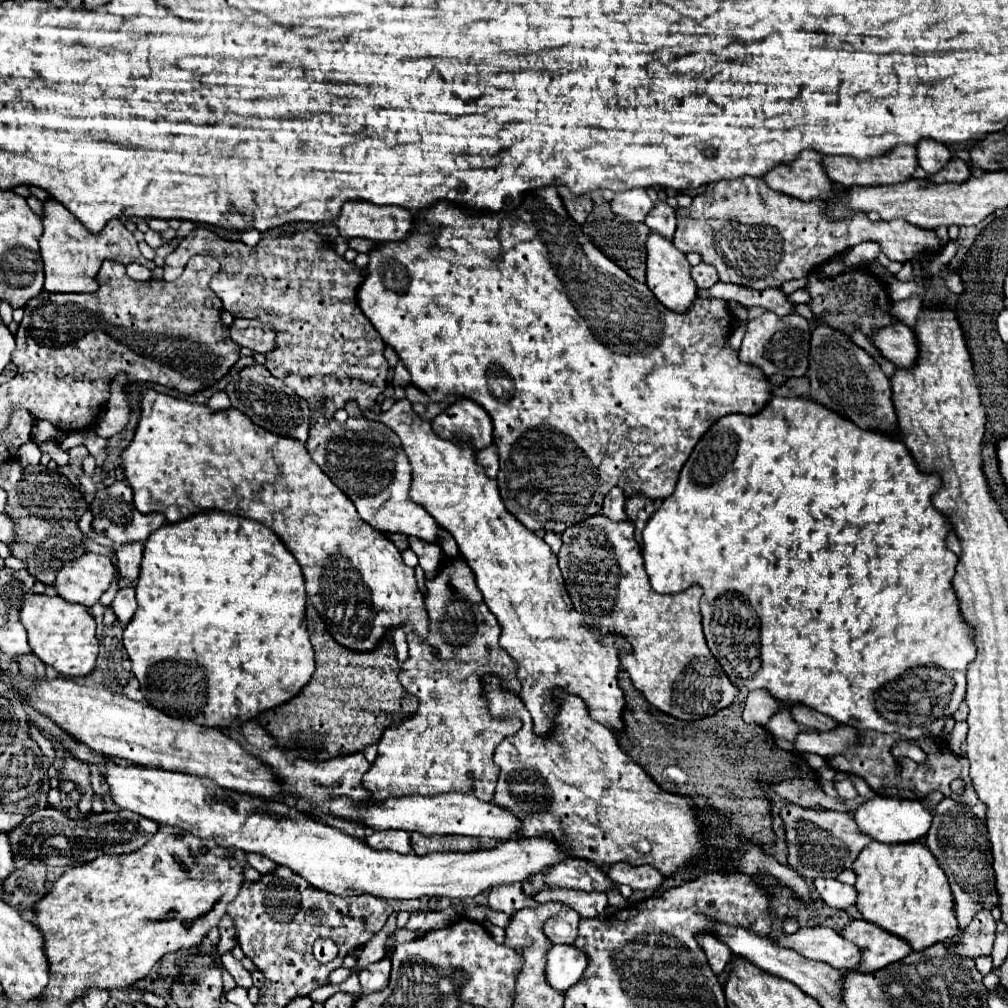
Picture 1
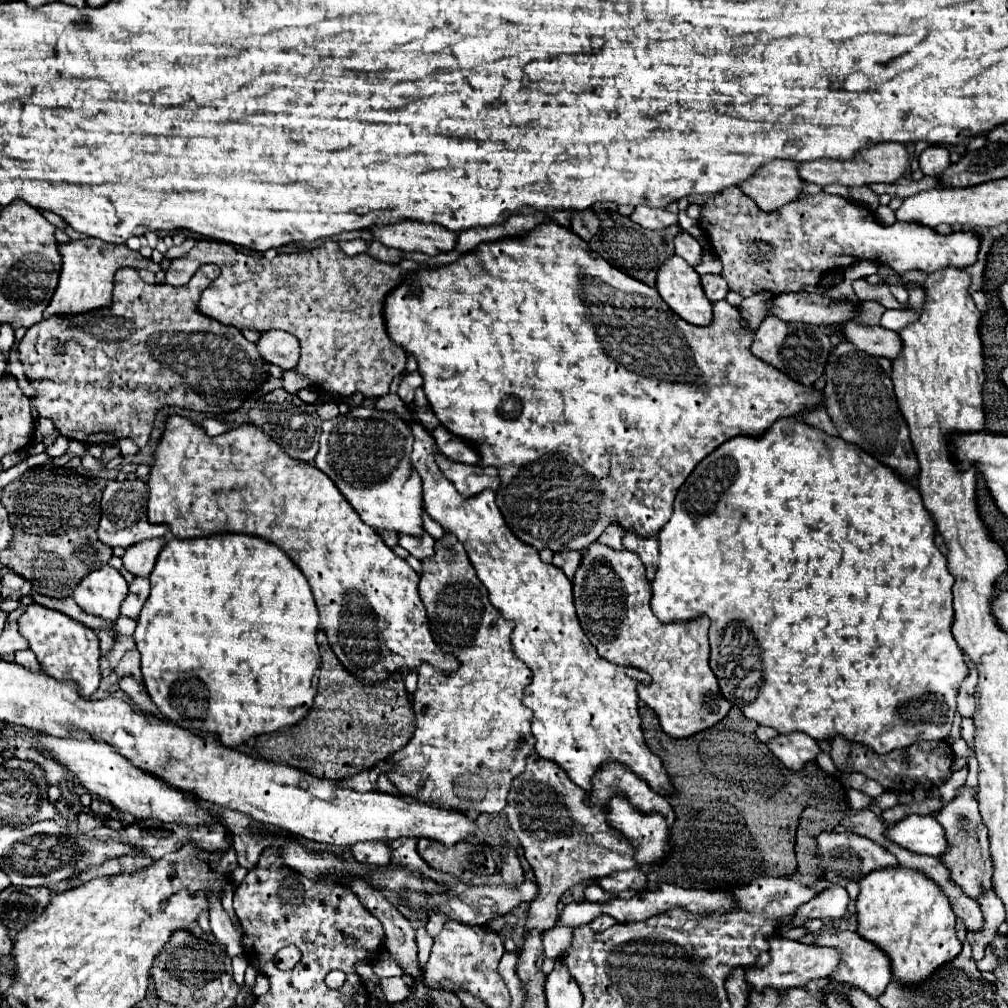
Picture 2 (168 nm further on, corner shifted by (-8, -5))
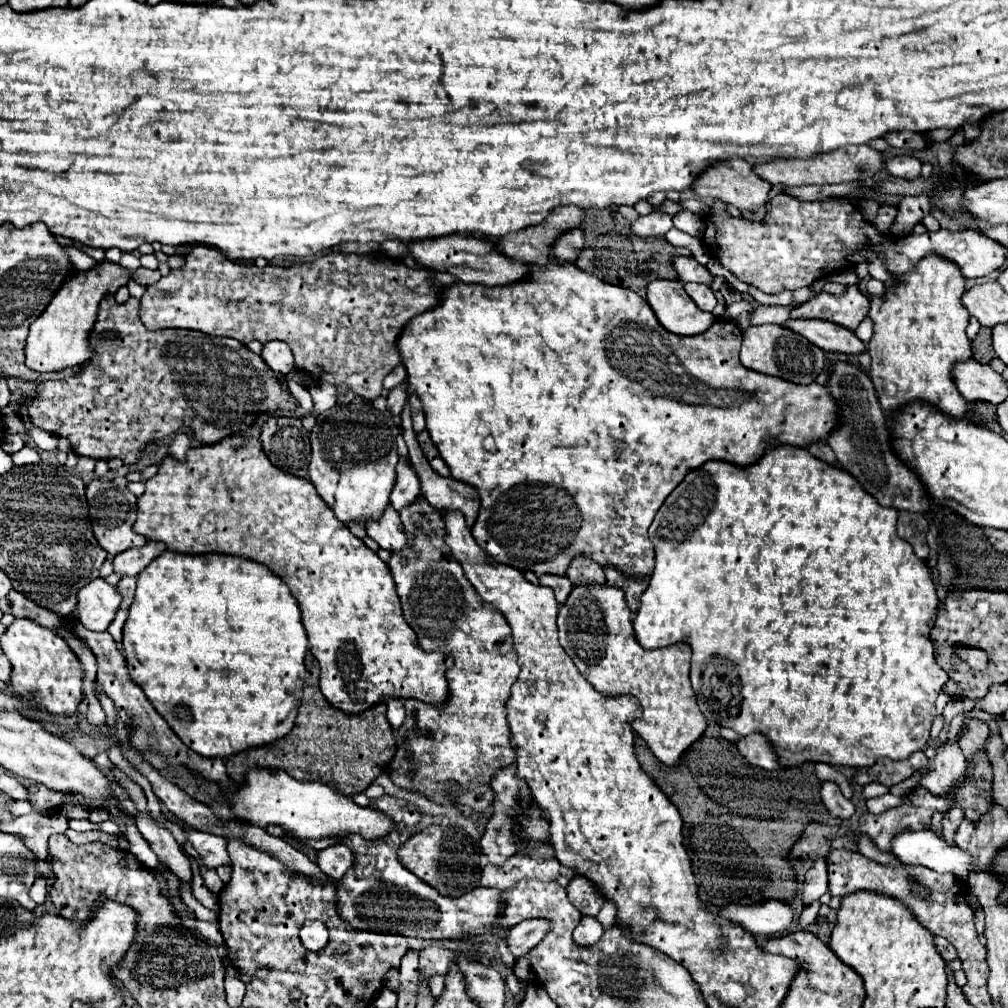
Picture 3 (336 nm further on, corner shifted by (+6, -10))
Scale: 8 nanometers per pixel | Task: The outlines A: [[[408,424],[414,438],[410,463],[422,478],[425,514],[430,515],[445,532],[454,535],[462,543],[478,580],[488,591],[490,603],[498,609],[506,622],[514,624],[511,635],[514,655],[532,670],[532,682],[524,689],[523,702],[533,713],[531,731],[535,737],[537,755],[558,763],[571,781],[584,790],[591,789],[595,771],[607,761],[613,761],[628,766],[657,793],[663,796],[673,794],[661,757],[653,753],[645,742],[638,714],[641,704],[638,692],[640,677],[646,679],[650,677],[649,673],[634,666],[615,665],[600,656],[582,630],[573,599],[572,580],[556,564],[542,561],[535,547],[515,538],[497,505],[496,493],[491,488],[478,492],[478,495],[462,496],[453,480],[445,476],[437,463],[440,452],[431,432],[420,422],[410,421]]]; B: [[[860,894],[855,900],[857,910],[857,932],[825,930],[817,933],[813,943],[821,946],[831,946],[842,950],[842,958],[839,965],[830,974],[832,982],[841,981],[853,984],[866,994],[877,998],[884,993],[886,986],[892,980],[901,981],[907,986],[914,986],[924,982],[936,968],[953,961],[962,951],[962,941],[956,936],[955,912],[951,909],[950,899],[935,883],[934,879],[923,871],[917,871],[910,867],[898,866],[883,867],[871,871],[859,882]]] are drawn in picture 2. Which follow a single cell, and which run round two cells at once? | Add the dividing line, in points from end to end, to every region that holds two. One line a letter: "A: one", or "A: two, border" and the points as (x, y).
A: one
B: two, border (857, 932), (879, 946), (889, 958), (893, 979)

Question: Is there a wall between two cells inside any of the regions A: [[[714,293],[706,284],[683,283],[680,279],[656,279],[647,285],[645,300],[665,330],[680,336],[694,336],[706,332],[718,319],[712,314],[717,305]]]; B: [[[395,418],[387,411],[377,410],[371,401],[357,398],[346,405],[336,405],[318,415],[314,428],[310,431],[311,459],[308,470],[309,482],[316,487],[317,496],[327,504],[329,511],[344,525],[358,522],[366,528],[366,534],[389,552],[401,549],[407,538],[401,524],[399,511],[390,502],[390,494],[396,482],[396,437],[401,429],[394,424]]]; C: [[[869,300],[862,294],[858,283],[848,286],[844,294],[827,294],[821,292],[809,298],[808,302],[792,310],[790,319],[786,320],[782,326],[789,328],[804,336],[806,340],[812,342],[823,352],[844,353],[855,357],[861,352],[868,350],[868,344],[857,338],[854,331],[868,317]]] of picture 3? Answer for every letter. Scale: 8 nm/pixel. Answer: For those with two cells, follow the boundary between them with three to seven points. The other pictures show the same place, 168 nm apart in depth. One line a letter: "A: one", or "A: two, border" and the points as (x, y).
A: two, border (684, 283), (683, 290), (695, 305), (711, 313)
B: two, border (388, 503), (379, 516), (374, 519), (368, 519), (364, 524)
C: two, border (790, 319), (824, 319), (847, 327), (853, 332)

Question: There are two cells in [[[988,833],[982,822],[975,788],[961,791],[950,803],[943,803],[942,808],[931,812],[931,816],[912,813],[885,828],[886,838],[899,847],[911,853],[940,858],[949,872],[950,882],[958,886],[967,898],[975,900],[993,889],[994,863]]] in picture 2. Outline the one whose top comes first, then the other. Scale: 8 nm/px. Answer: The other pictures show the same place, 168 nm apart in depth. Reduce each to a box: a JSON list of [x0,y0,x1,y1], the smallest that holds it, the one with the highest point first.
[[931,788,994,899],[885,813,947,858]]

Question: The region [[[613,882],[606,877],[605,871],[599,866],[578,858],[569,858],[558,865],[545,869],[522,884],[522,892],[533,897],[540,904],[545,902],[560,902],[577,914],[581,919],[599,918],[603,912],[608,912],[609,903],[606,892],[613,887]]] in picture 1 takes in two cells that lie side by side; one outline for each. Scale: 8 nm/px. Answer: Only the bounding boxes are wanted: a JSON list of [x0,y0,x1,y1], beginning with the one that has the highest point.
[[522,858,613,897],[533,889,609,919]]

